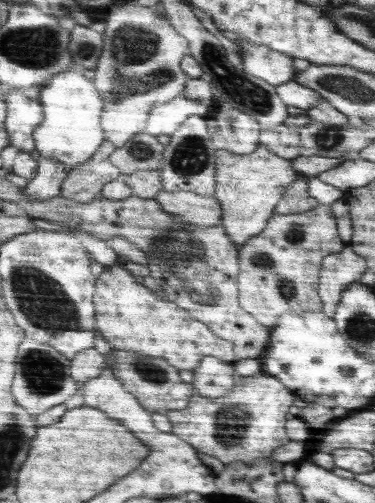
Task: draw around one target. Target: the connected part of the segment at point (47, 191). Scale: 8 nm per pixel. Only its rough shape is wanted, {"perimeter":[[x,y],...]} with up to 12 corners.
{"perimeter":[[36,157],[37,172],[24,195],[47,200],[60,195],[68,172],[61,161]]}

